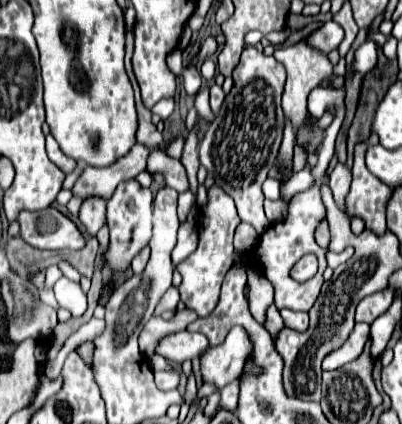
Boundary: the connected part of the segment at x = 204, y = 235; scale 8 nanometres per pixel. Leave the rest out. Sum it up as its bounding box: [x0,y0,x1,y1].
[176,185,238,317]

